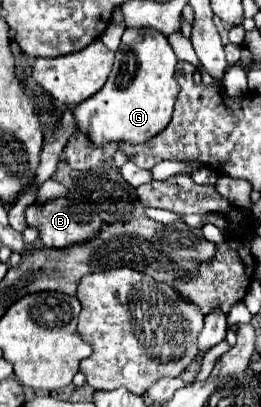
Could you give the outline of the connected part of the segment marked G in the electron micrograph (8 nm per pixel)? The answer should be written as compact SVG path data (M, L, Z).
M126 28L116 50L114 68L102 92L96 92L90 100L84 100L74 108L78 128L98 146L106 142L140 144L154 138L168 126L180 92L178 82L174 80L176 62L176 54L162 32Z

